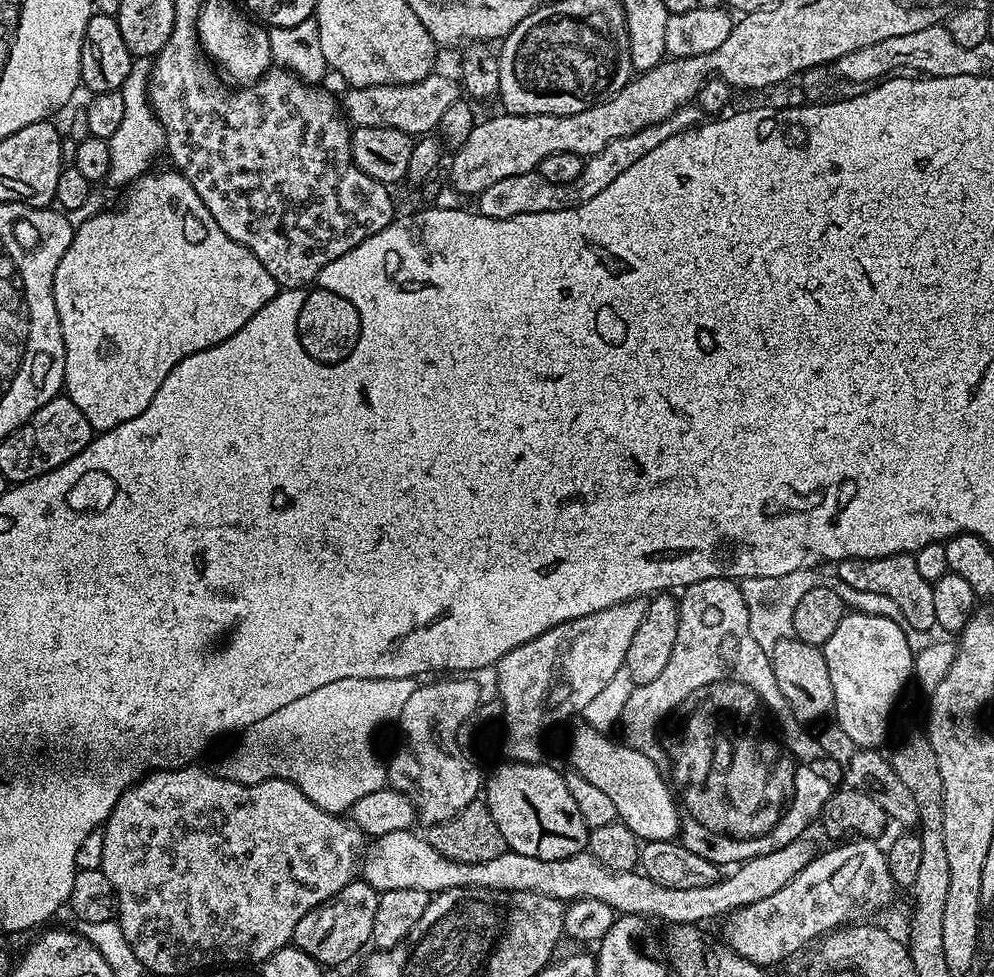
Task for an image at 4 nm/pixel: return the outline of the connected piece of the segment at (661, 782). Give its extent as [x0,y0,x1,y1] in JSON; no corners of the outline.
[568,726,680,841]

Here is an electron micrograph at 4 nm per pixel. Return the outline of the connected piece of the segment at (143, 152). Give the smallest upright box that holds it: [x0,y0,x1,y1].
[106,56,165,189]

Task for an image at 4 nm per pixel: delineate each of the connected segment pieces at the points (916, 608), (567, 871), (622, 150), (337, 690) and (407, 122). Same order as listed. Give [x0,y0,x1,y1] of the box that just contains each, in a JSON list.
[[838,552,936,633],[362,830,814,926],[478,103,702,220],[219,678,418,814],[342,72,462,136]]

